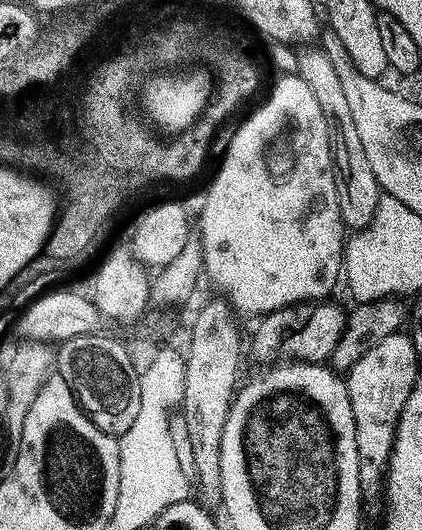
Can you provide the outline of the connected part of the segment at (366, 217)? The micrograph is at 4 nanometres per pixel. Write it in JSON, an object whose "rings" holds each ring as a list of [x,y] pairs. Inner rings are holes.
{"rings":[[[309,45],[297,51],[296,74],[300,75],[303,81],[307,81],[315,101],[319,101],[319,109],[323,109],[323,121],[327,121],[327,137],[329,151],[333,155],[335,193],[339,197],[341,220],[345,222],[346,228],[363,228],[375,215],[375,205],[379,205],[383,192],[371,171],[367,154],[363,151],[358,130],[355,129],[355,122],[350,114],[350,105],[346,102],[346,94],[343,93],[342,82],[335,73],[335,67],[317,45]]]}

